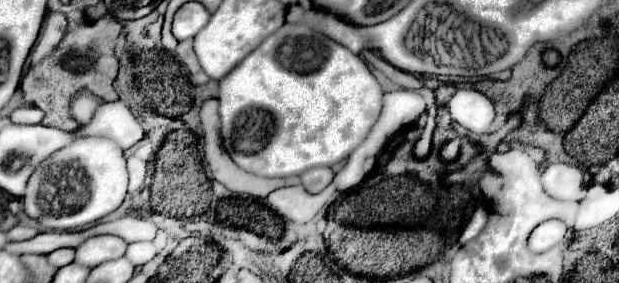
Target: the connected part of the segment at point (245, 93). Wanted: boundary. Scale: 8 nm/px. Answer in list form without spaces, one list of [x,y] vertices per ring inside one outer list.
[[[283,24],[275,36],[267,36],[261,46],[257,46],[253,50],[253,54],[247,54],[225,78],[219,80],[219,116],[221,116],[221,134],[229,134],[229,130],[233,130],[233,110],[249,110],[249,106],[257,106],[257,110],[265,110],[265,114],[269,114],[269,118],[273,118],[273,138],[271,138],[271,148],[275,148],[275,174],[289,174],[289,176],[299,176],[309,168],[317,168],[317,166],[333,166],[339,164],[343,160],[347,160],[347,156],[367,138],[371,126],[375,124],[379,112],[381,112],[381,100],[383,100],[383,90],[379,86],[379,82],[375,80],[375,76],[369,72],[367,64],[353,52],[349,52],[345,46],[337,44],[335,40],[323,36],[321,32],[311,30],[305,24]]]

